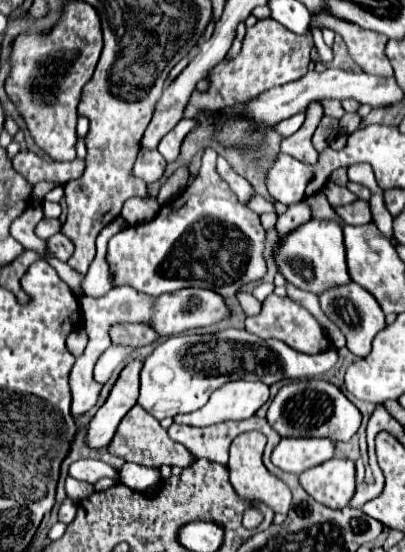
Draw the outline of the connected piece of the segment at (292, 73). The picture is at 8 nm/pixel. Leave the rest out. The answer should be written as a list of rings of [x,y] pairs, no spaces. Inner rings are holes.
[[[273,18],[259,20],[255,26],[247,28],[239,56],[231,62],[221,62],[209,72],[211,88],[203,94],[191,94],[183,118],[195,118],[197,114],[207,110],[219,110],[235,102],[245,102],[273,86],[281,86],[291,80],[303,78],[303,74],[307,74],[307,66],[311,60],[309,54],[313,46],[315,44],[311,28],[307,28],[307,34],[291,34],[291,30],[279,26],[279,22],[273,22]]]

